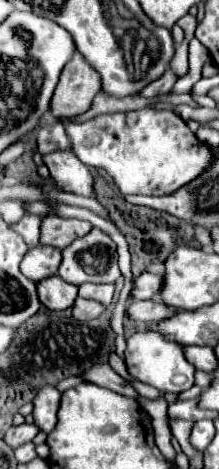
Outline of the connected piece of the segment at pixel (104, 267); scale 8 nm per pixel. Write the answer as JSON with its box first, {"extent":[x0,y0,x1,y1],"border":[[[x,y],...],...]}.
{"extent":[61,227,119,285],"border":[[[93,227],[87,235],[75,239],[71,245],[67,245],[61,251],[61,279],[73,285],[81,283],[115,283],[119,279],[119,267],[117,267],[117,245],[111,241],[107,233]]]}

